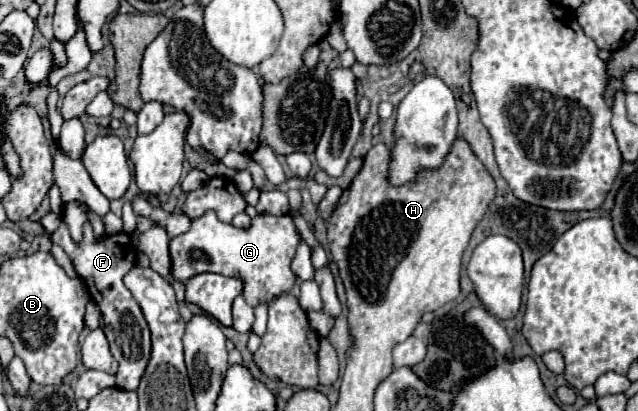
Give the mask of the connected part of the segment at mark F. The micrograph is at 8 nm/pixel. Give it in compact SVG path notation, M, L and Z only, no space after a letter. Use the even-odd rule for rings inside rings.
M62 223L60 229L50 235L50 239L52 239L52 243L60 245L66 251L66 255L72 259L78 277L86 283L86 289L88 289L92 301L102 311L104 333L108 337L112 357L120 363L118 373L116 373L116 387L126 389L126 391L136 391L138 383L146 371L146 365L148 365L148 359L152 353L152 343L150 343L150 329L142 315L142 309L136 303L136 299L132 297L132 293L122 283L122 277L136 263L136 251L132 247L128 247L128 245L132 245L130 237L126 233L116 233L116 235L106 235L102 241L96 241L92 235L90 223L86 223L84 239L80 243L76 243L76 241L72 241L66 225Z

